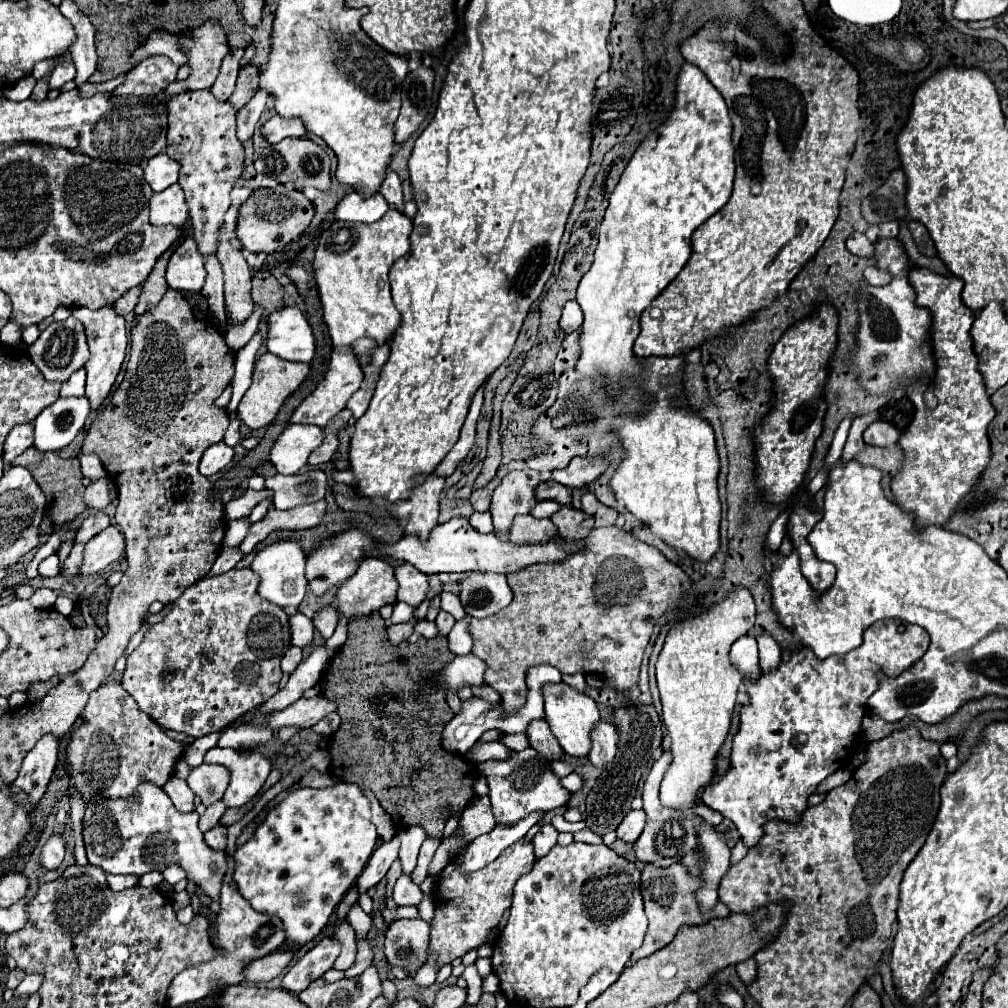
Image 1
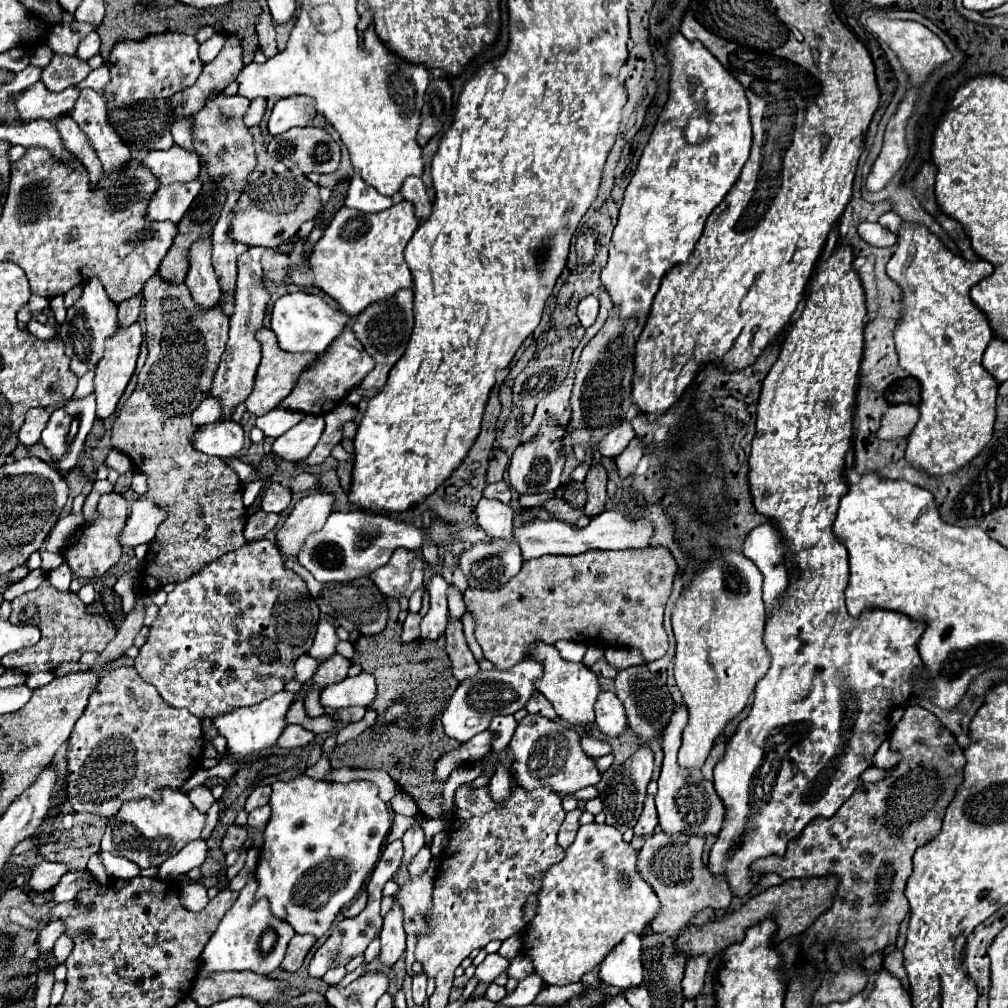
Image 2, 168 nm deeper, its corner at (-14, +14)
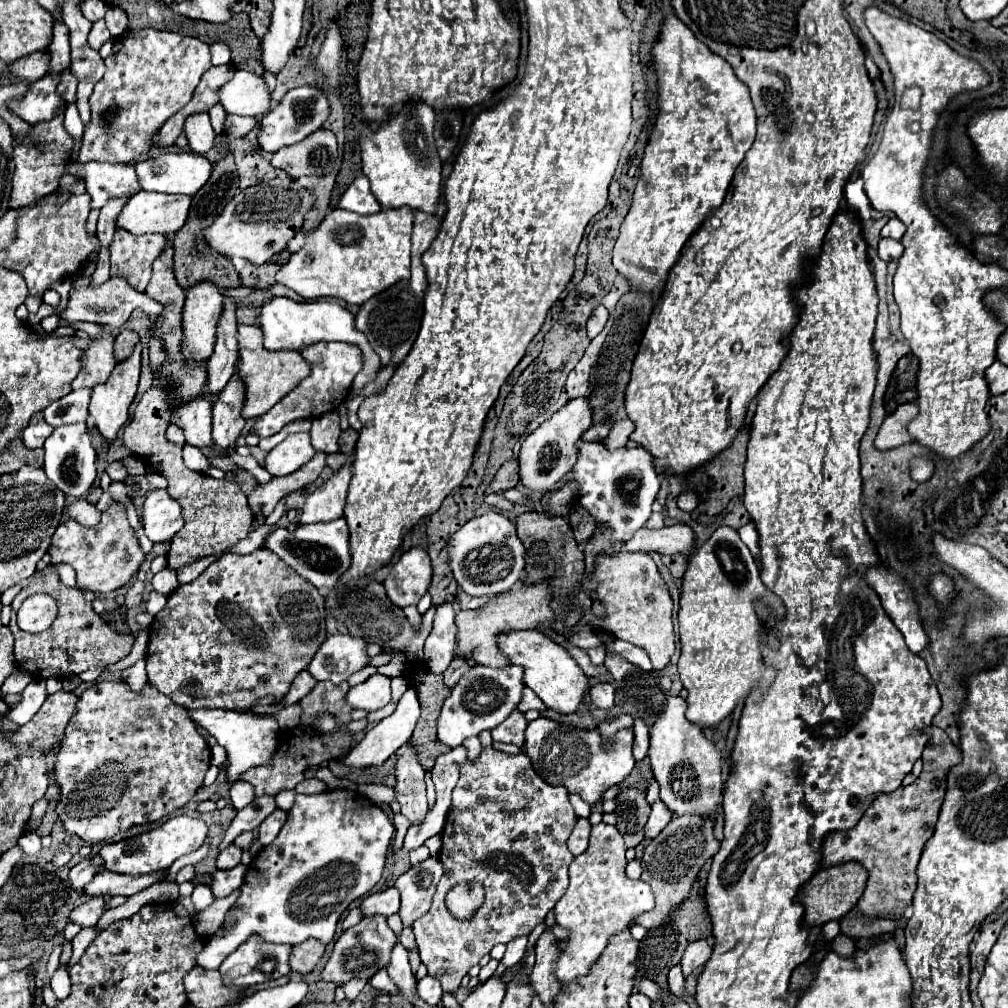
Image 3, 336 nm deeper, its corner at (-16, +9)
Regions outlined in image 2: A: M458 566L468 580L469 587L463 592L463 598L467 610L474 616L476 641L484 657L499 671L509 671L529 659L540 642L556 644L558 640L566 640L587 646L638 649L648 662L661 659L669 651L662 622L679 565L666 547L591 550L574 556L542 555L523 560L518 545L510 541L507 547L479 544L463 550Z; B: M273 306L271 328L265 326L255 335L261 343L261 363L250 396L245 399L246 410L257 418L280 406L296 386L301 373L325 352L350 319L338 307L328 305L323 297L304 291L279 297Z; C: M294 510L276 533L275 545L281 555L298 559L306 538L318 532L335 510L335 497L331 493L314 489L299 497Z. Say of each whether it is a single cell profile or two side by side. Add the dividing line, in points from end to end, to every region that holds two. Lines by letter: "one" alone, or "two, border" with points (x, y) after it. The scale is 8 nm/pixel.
A: two, border (523, 560), (521, 569), (499, 588), (487, 590), (469, 587)
B: two, border (271, 328), (281, 348), (289, 351), (310, 351), (317, 355)
C: one

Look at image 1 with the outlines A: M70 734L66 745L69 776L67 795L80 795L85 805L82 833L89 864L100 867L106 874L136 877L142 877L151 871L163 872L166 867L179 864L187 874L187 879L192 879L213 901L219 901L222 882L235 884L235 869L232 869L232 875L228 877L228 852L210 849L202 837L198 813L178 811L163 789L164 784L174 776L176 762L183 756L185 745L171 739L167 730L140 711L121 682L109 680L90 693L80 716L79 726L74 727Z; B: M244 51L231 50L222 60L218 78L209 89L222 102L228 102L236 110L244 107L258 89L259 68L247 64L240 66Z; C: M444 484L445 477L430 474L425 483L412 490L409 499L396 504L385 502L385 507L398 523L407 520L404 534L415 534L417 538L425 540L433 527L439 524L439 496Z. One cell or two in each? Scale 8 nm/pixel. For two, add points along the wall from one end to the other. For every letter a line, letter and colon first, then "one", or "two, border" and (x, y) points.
A: two, border (162, 788), (143, 782), (131, 797), (95, 796), (86, 806)
B: two, border (241, 68), (237, 74), (233, 91), (227, 101)
C: one

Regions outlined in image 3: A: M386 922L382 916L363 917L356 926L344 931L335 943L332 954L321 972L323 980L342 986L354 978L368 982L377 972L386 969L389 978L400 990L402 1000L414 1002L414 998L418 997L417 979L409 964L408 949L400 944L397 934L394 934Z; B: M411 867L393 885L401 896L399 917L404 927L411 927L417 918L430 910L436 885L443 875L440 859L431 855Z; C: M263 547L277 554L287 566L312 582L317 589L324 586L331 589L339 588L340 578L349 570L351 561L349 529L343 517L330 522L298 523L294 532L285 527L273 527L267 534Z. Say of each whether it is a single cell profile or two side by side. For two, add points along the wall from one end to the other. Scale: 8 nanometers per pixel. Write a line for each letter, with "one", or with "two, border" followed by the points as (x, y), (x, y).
A: two, border (398, 941), (391, 949), (390, 960), (386, 968)
B: one
C: one

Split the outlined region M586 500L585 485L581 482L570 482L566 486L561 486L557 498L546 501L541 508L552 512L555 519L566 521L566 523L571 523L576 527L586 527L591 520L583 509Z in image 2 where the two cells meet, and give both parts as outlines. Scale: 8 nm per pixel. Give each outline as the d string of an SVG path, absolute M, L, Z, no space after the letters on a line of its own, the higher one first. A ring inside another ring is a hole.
M570 482L566 486L561 486L559 497L565 498L565 501L573 503L576 507L585 507L587 500L585 485L581 482Z
M557 497L543 503L541 508L552 512L555 519L566 521L576 527L586 527L591 518L586 516L583 507L576 507L573 503L565 501L565 498Z

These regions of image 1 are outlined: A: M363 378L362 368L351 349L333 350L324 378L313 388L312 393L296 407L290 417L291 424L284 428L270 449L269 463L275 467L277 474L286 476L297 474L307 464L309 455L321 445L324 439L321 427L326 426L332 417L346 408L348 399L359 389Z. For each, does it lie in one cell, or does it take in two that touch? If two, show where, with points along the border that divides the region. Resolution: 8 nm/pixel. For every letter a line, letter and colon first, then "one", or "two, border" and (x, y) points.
A: two, border (291, 424), (308, 423), (320, 427)

